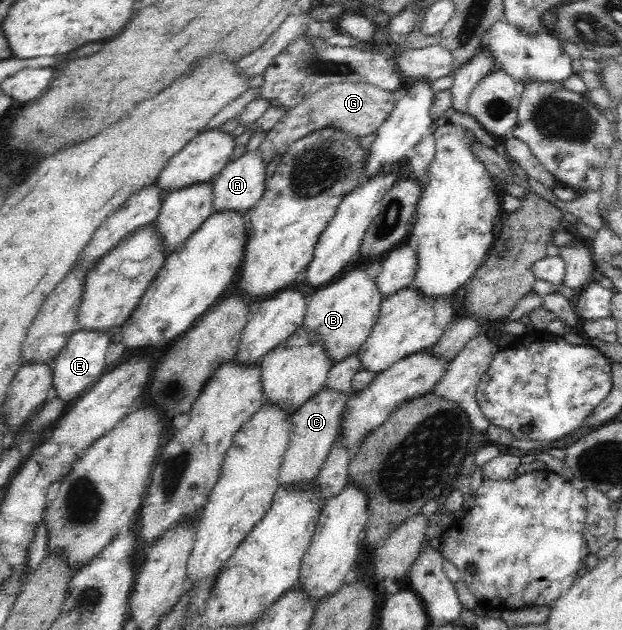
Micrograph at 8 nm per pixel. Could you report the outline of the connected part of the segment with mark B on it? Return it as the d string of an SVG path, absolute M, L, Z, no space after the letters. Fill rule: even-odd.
M360 260L357 265L344 268L342 274L331 283L313 290L302 326L324 343L328 359L332 359L332 366L353 352L358 352L378 320L384 299L376 279L368 276L371 263Z

